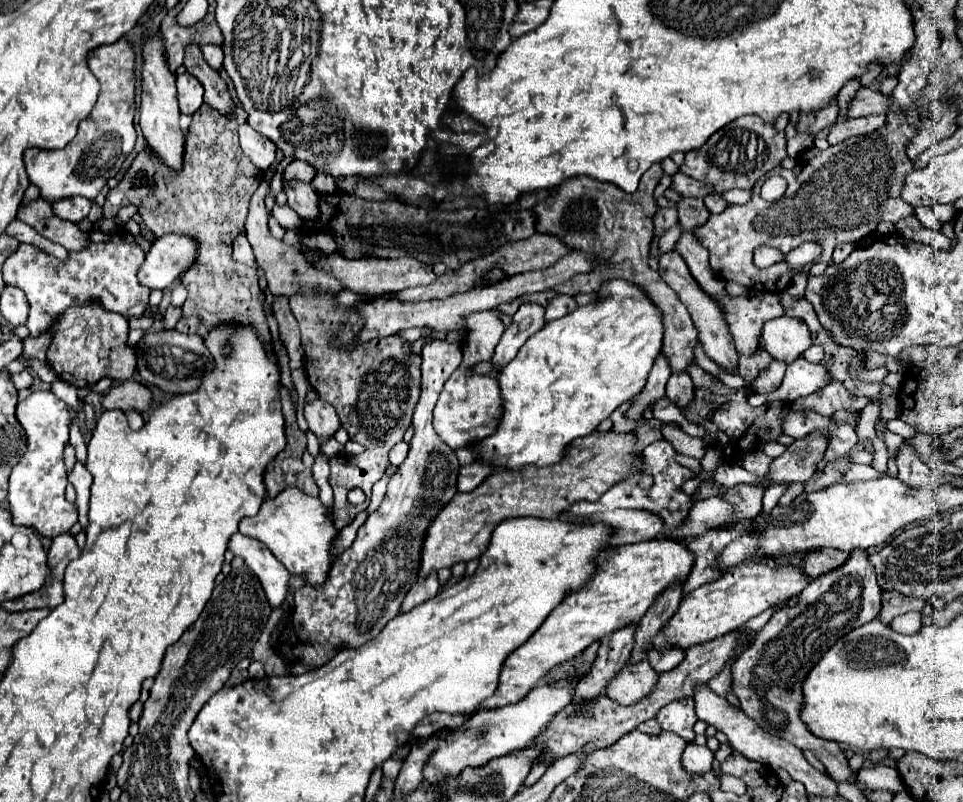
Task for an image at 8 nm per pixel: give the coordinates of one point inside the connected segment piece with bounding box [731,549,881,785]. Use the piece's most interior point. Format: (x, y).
(766, 678)

